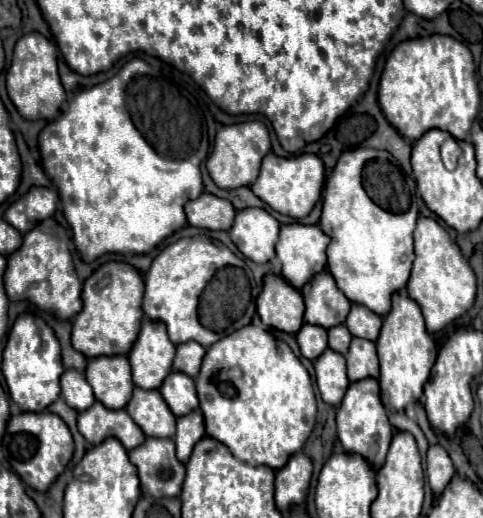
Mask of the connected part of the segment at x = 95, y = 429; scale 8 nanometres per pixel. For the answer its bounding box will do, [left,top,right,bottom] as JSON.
[77,402,145,450]

